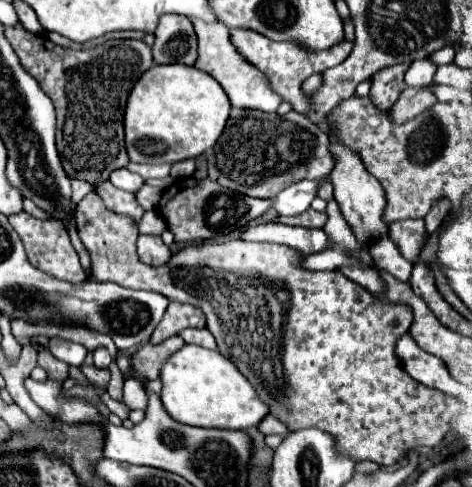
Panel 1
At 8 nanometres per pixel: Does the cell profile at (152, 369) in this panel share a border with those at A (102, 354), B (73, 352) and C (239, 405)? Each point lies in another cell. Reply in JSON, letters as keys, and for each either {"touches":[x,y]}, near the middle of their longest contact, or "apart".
{"A":"apart","B":"apart","C":{"touches":[167,360]}}

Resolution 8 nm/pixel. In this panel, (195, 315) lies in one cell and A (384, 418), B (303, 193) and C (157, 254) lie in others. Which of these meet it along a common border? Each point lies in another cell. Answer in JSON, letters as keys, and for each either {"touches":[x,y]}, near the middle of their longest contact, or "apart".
{"A":{"touches":[193,306]},"B":"apart","C":"apart"}

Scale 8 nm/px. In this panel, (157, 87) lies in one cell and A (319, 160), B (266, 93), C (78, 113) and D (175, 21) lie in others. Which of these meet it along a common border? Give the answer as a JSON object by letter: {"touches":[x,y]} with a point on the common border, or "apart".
{"A":{"touches":[221,133]},"B":{"touches":[217,82]},"C":{"touches":[125,109]},"D":{"touches":[175,62]}}

